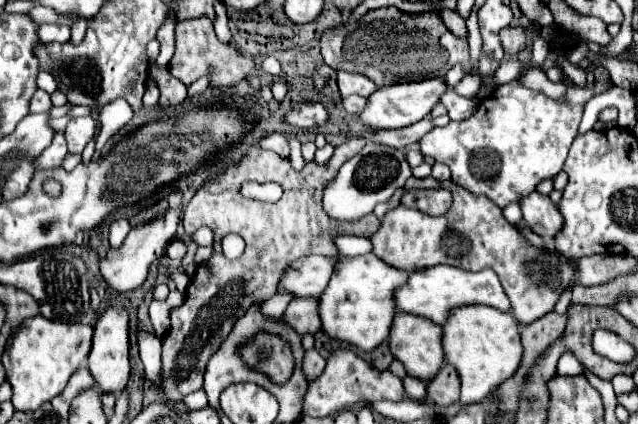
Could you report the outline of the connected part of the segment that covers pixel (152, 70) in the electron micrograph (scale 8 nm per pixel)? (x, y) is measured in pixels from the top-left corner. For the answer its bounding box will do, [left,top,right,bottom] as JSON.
[149,64,187,108]

